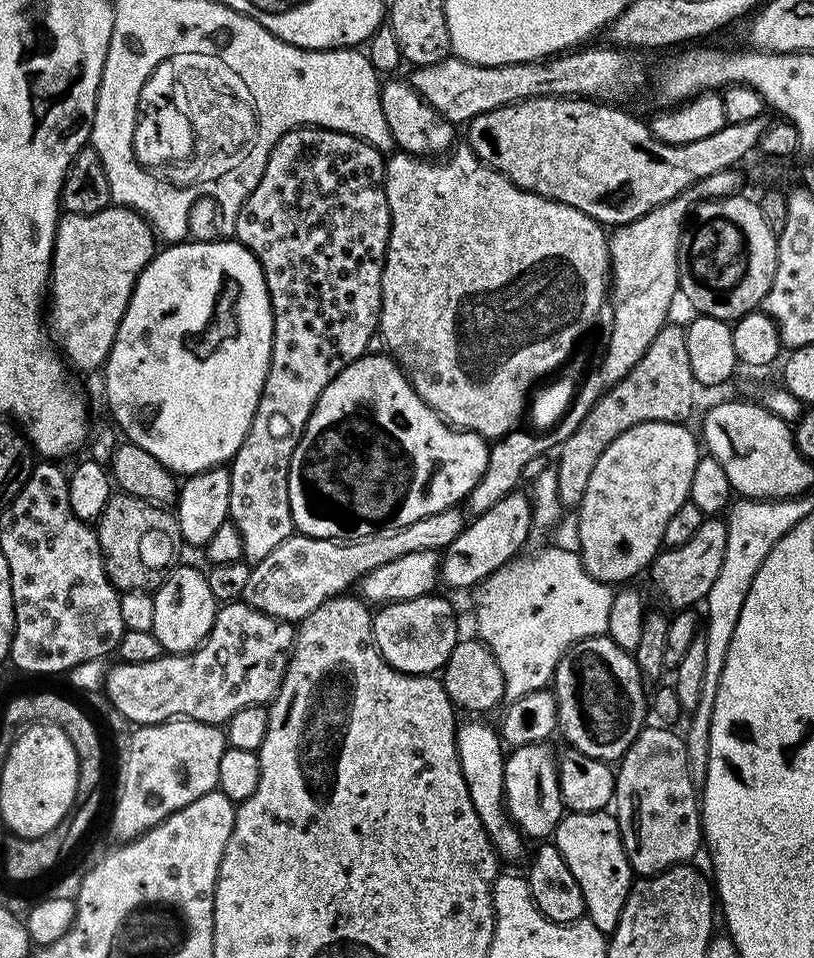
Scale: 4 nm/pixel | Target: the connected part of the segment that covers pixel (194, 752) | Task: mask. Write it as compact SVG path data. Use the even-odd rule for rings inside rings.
M177 718L167 720L165 724L145 724L135 729L136 733L128 740L128 745L124 748L124 757L120 760L120 777L116 780L116 809L112 812L112 832L120 842L127 842L141 836L143 832L148 832L155 826L161 824L168 816L172 816L175 812L180 812L185 805L194 802L198 798L202 798L208 792L217 791L216 783L218 782L218 762L222 762L222 754L226 747L226 732L223 727L215 724L203 724L197 720L185 720Z

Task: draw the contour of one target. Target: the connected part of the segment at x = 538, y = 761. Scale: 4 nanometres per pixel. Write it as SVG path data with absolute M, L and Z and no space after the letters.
M545 742L513 748L504 761L504 803L508 815L515 820L516 827L528 838L551 837L566 815L556 769L558 756L555 751L552 753L552 746L551 743Z

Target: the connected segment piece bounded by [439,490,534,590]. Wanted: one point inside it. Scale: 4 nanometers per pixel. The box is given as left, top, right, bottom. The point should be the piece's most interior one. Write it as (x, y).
(492, 540)

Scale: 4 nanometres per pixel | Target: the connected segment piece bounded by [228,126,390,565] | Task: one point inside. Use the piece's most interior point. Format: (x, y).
(318, 222)

